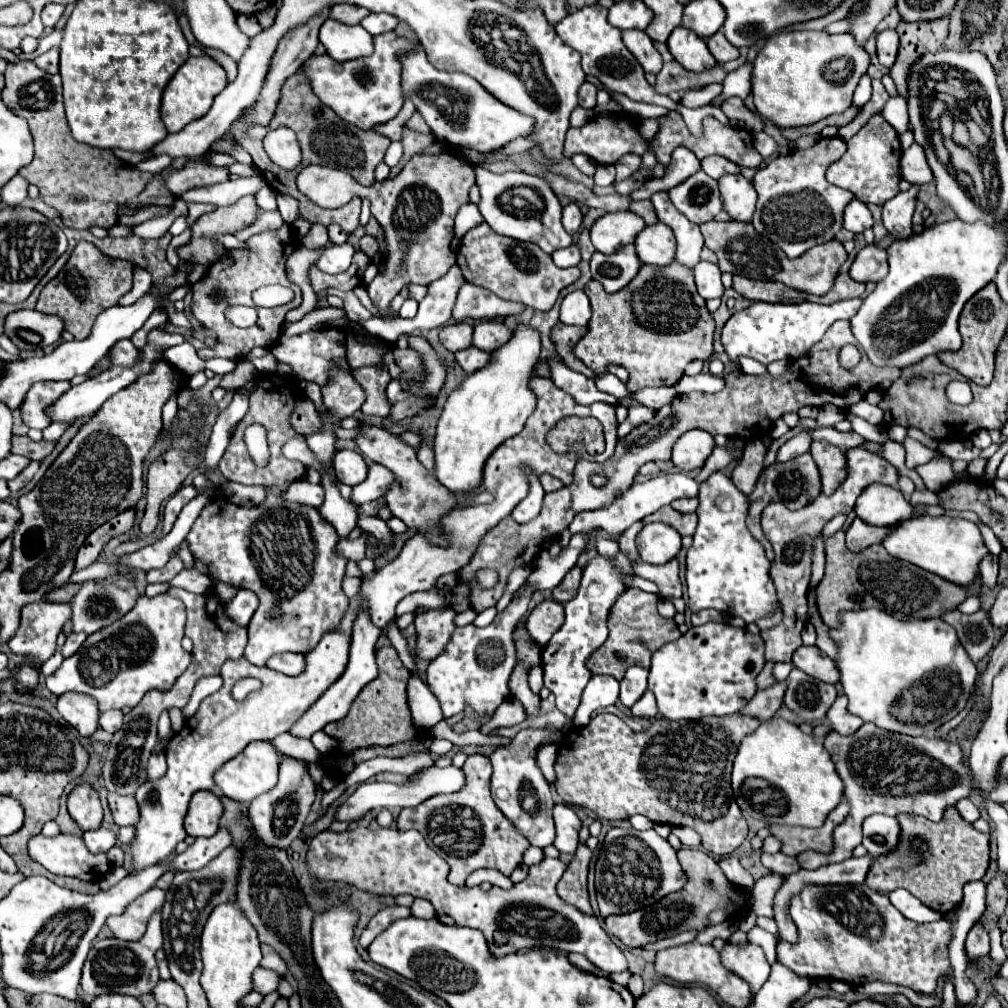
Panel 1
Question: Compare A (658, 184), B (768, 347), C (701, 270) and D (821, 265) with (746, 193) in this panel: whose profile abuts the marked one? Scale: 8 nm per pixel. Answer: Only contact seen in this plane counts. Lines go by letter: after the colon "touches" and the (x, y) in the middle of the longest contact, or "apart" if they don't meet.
A: apart
B: apart
C: apart
D: touches (740, 221)

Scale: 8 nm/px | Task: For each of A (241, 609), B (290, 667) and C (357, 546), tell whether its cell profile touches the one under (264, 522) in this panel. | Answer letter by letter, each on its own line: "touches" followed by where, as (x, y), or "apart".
A: touches (258, 604)
B: touches (283, 653)
C: touches (337, 552)

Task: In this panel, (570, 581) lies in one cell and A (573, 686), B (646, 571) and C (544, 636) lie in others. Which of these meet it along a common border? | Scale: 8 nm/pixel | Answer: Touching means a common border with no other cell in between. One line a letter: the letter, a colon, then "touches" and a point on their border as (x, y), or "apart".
A: touches (578, 588)
B: apart
C: touches (554, 600)

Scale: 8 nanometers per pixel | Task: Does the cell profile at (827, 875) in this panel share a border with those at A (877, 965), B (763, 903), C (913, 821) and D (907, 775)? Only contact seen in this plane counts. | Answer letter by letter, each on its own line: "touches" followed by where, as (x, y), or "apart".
A: touches (798, 894)
B: touches (772, 906)
C: touches (868, 870)
D: touches (825, 865)

